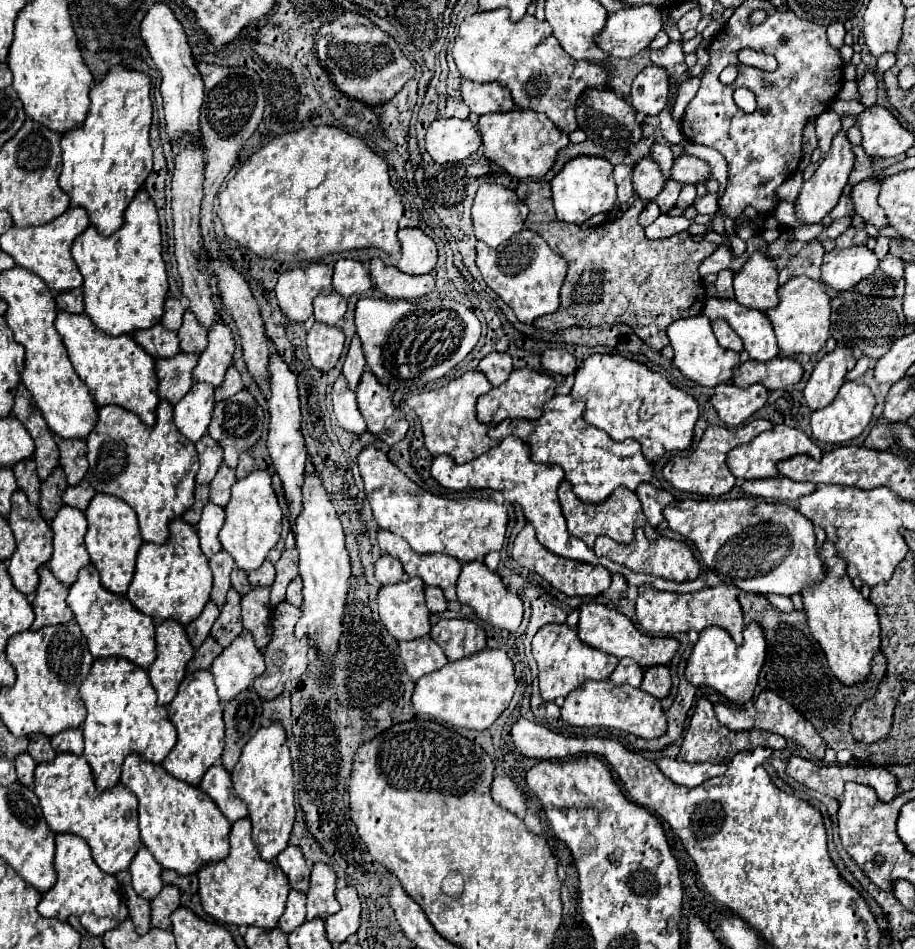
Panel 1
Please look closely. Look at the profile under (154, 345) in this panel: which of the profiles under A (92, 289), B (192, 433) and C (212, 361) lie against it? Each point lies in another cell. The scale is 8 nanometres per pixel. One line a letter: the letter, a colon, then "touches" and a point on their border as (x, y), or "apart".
A: touches (147, 327)
B: apart
C: apart

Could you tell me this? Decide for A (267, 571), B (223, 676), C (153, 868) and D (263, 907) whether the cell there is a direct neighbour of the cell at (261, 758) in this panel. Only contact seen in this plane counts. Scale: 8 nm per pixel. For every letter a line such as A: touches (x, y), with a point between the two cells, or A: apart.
A: apart
B: apart
C: apart
D: touches (255, 843)

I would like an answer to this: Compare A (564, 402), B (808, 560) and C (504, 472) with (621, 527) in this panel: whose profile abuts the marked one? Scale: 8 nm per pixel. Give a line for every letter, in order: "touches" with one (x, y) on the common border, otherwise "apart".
A: touches (600, 502)
B: touches (643, 512)
C: touches (566, 520)

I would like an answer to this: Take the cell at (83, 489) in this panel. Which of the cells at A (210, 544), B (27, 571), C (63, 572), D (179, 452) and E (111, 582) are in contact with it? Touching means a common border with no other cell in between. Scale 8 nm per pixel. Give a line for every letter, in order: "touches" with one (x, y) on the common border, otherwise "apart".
A: apart
B: apart
C: touches (73, 506)
D: touches (90, 484)
E: touches (90, 502)

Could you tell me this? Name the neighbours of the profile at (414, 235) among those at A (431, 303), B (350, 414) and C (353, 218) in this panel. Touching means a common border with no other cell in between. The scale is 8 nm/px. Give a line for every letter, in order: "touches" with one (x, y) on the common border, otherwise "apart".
A: apart
B: apart
C: touches (398, 241)

